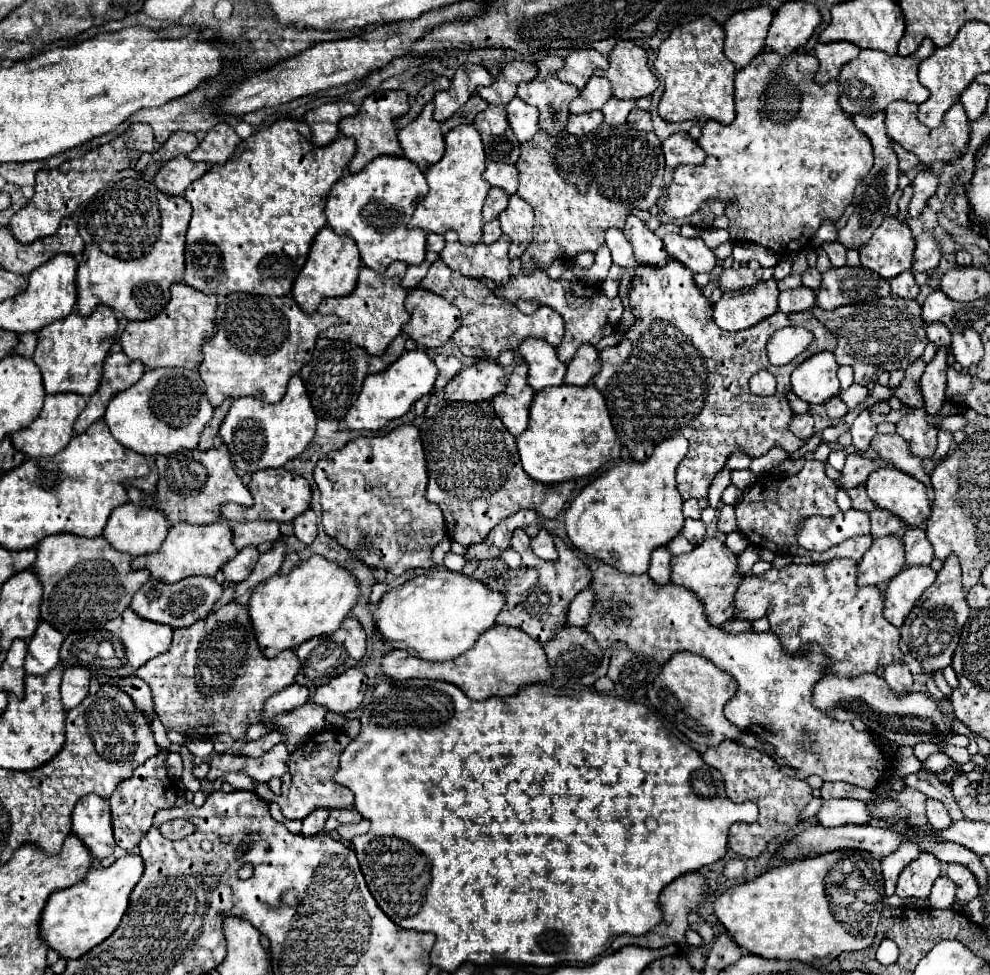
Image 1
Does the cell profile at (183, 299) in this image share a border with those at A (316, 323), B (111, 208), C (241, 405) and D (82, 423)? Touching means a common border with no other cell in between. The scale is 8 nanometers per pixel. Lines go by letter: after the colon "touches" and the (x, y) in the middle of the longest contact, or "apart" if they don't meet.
A: touches (211, 336)
B: touches (161, 310)
C: apart
D: touches (134, 360)

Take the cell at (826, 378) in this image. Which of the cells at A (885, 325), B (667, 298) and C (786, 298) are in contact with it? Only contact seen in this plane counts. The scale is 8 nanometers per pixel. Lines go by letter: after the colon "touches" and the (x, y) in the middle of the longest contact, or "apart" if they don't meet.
A: touches (835, 358)
B: touches (802, 362)
C: apart

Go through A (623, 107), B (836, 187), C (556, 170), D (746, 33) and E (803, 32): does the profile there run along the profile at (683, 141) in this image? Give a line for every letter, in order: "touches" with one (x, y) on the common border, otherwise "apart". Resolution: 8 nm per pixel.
A: apart
B: touches (695, 164)
C: touches (662, 151)
D: apart
E: apart

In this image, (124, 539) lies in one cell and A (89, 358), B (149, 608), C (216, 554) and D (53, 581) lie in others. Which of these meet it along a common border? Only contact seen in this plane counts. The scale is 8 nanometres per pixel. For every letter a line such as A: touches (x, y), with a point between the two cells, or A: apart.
A: apart
B: apart
C: touches (158, 549)
D: touches (115, 548)

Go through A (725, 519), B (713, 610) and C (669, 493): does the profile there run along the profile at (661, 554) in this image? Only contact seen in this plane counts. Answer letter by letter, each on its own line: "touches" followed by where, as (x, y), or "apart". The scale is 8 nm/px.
A: apart
B: touches (670, 568)
C: touches (650, 556)

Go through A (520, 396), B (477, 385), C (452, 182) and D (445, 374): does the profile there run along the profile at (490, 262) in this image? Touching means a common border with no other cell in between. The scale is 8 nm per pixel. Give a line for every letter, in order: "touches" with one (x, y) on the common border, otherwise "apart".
A: apart
B: apart
C: touches (458, 239)
D: apart

